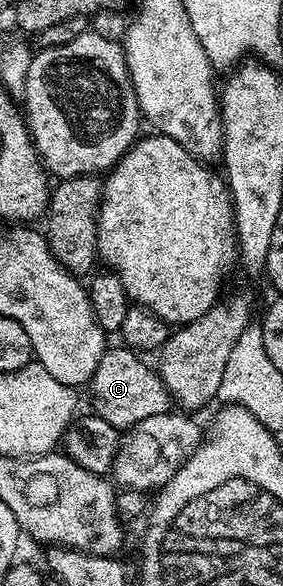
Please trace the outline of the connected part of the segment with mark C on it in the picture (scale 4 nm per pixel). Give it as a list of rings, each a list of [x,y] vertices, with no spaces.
[[[125,346],[107,347],[103,357],[100,358],[100,364],[96,368],[96,372],[92,374],[88,390],[94,395],[93,411],[100,418],[104,418],[104,422],[108,422],[112,427],[119,430],[125,430],[136,426],[140,422],[144,422],[144,418],[153,418],[156,414],[164,414],[171,411],[172,401],[170,399],[170,392],[164,386],[161,376],[153,367],[150,368],[145,364],[143,357],[135,352],[132,348]]]

